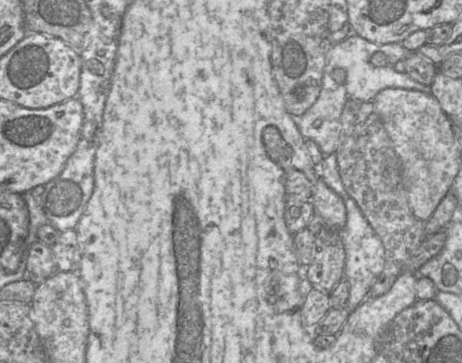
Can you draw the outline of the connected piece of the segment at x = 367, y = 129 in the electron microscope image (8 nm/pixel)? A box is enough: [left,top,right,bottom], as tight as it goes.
[334,99,426,297]

